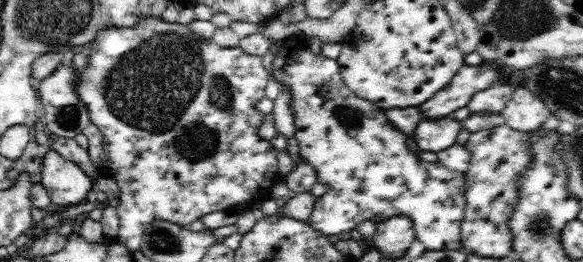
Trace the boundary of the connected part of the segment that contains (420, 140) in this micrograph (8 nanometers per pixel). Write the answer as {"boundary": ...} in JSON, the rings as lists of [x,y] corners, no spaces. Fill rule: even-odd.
{"boundary":[[[425,117],[415,129],[415,143],[423,153],[441,153],[453,145],[457,145],[457,135],[461,133],[461,121],[453,117],[445,119],[431,119]]]}

